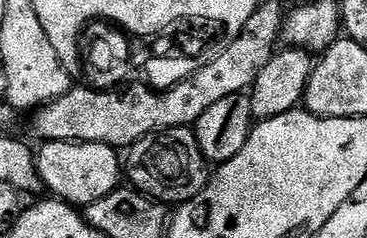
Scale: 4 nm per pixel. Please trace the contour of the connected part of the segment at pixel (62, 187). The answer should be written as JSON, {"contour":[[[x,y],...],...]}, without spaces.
{"contour":[[[47,141],[41,147],[43,149],[36,153],[38,178],[45,192],[50,192],[47,194],[57,200],[75,207],[85,207],[119,188],[124,169],[120,164],[119,150],[113,149],[111,145],[87,141]]]}

